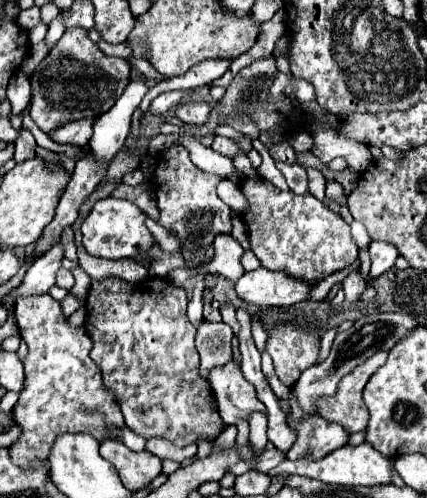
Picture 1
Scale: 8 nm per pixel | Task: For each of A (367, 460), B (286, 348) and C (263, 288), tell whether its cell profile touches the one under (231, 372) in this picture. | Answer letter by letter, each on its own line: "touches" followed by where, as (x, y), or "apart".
A: apart
B: apart
C: apart

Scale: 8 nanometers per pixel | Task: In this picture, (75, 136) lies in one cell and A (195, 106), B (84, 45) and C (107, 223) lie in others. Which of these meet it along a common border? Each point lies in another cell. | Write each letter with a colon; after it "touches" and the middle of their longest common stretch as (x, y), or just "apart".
A: apart
B: touches (72, 121)
C: apart

